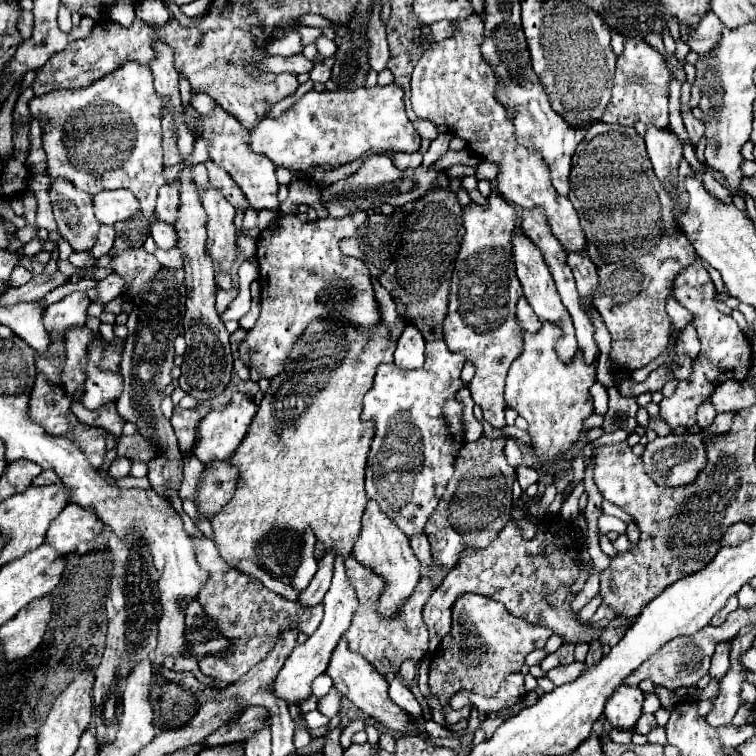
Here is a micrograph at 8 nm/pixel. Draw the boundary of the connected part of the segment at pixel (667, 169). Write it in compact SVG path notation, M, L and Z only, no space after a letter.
M648 124L644 140L646 140L646 150L656 176L660 180L674 178L678 172L678 164L682 160L682 142L676 138L676 134L670 132L668 128L660 130Z

